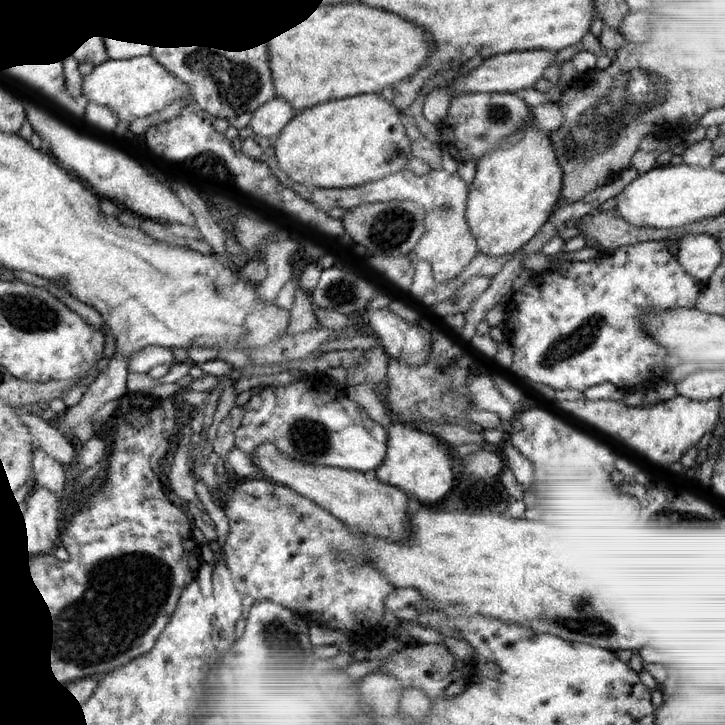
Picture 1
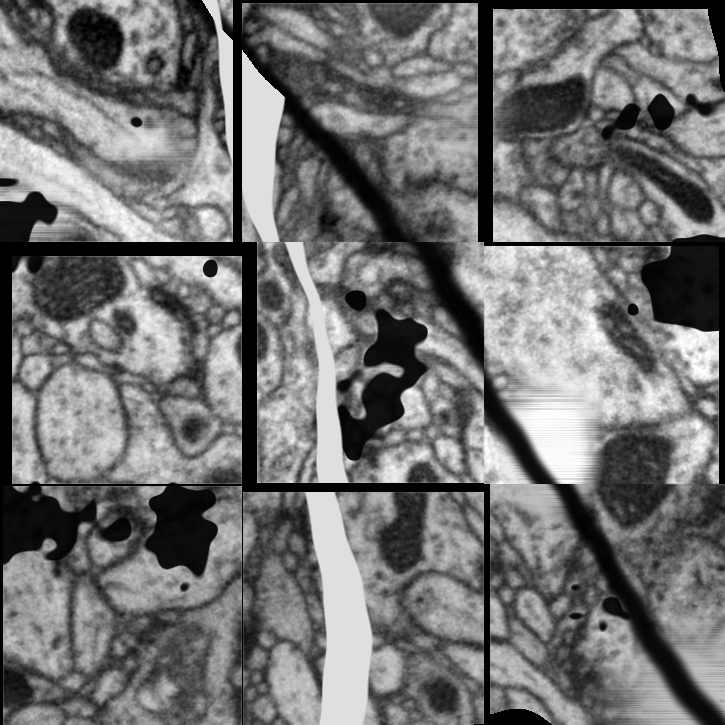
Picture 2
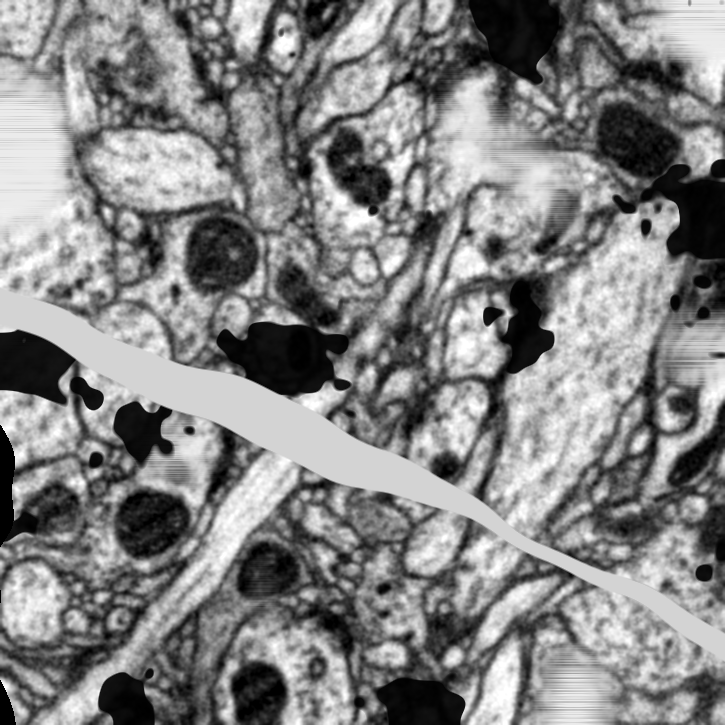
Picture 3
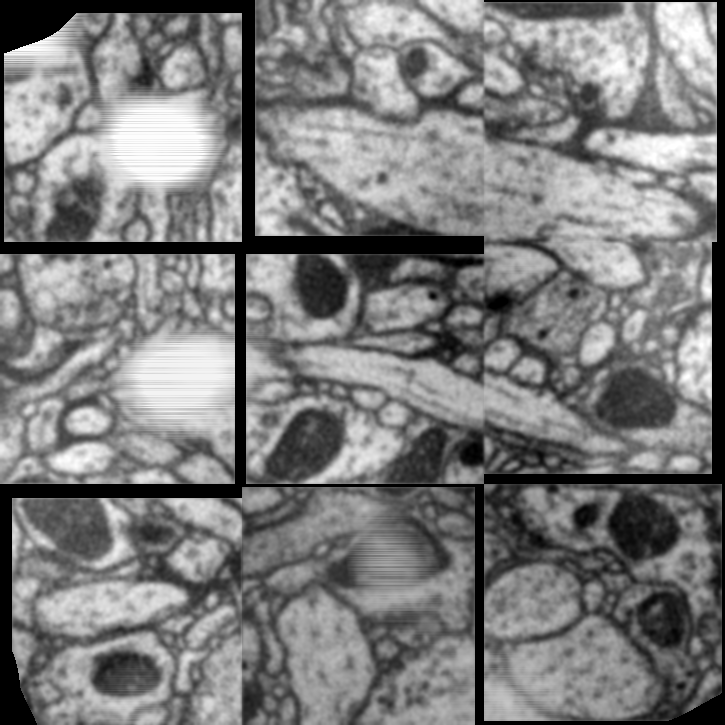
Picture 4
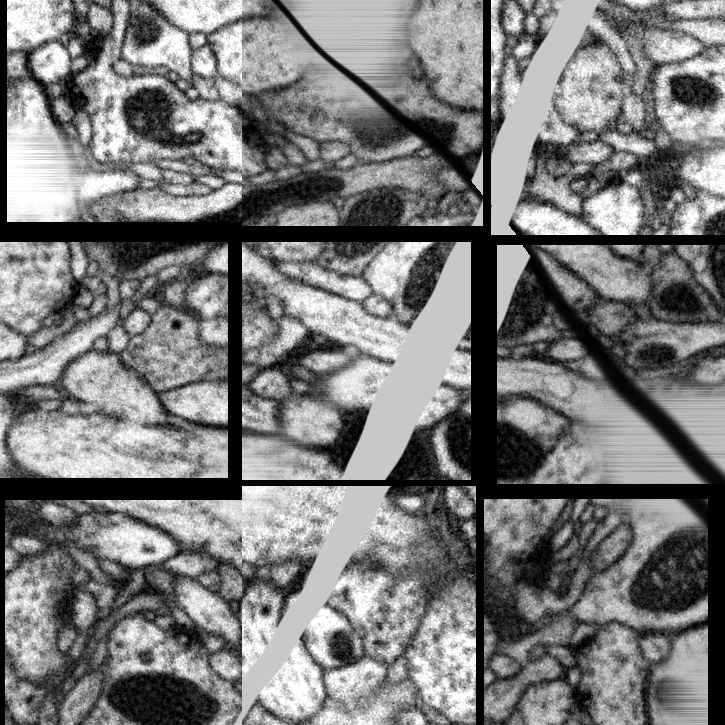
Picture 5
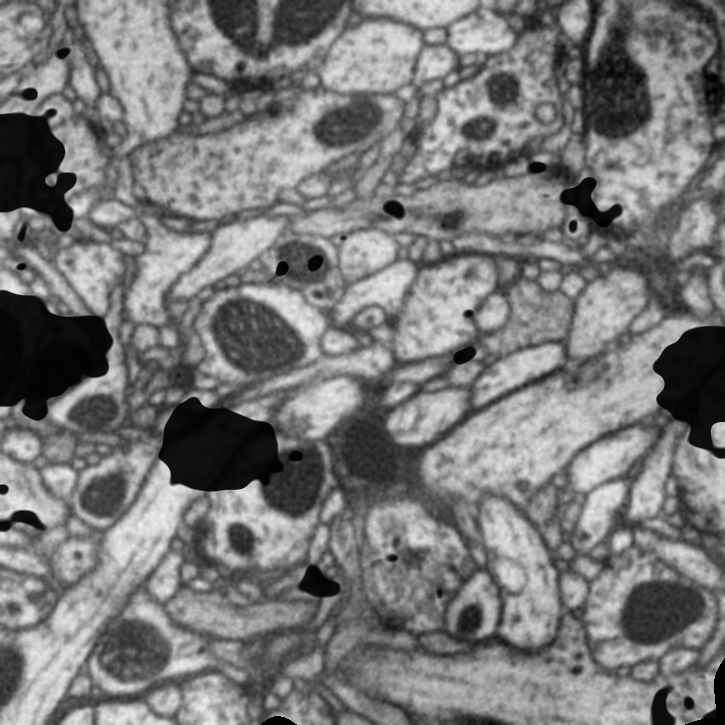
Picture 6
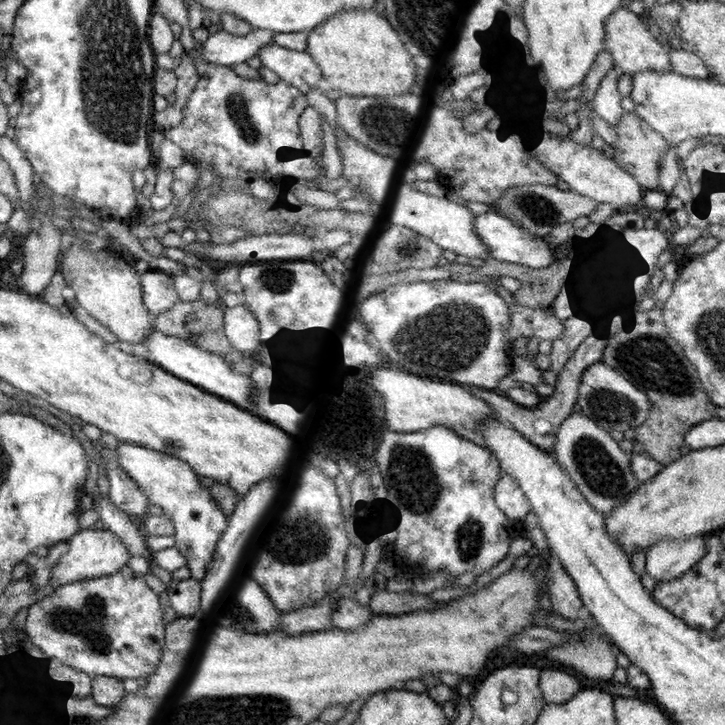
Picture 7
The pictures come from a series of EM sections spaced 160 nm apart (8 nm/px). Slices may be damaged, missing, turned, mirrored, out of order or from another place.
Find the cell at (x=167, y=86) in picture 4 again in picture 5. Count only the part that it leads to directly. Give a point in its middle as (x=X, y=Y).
(x=545, y=707)

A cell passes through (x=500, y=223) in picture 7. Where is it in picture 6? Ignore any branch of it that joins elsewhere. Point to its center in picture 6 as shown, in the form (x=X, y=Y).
(x=168, y=255)

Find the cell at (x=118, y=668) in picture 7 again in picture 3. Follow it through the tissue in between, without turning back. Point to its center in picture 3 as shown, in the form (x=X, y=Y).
(x=654, y=627)

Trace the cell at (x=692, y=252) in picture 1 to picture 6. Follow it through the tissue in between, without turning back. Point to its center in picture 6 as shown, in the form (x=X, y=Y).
(x=93, y=269)

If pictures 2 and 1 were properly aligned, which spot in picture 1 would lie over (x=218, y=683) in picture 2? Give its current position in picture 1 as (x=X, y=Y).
(x=647, y=126)

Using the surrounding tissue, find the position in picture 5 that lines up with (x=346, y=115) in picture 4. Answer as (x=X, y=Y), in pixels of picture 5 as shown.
(x=420, y=603)

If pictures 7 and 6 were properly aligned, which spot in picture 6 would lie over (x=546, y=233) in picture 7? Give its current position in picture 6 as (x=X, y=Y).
(x=164, y=240)

